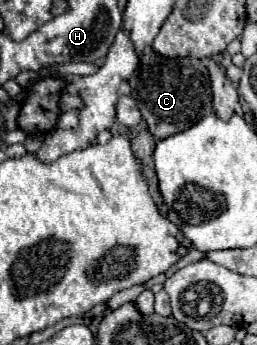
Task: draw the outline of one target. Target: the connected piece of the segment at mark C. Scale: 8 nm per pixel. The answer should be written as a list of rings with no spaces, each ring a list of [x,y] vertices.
[[[148,46],[140,56],[140,66],[128,82],[156,140],[182,132],[212,112],[210,76],[204,62],[198,58],[164,58]]]

